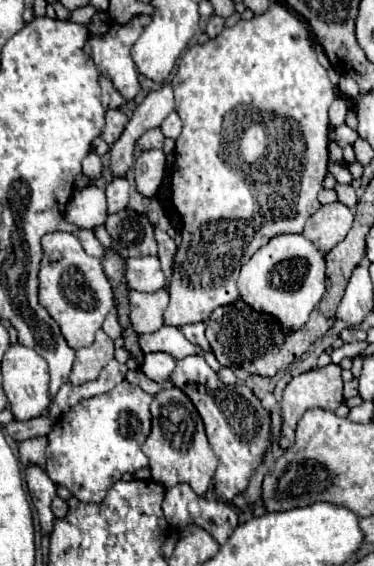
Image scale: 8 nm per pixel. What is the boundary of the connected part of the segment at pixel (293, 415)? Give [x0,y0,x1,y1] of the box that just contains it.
[280,364,344,450]

